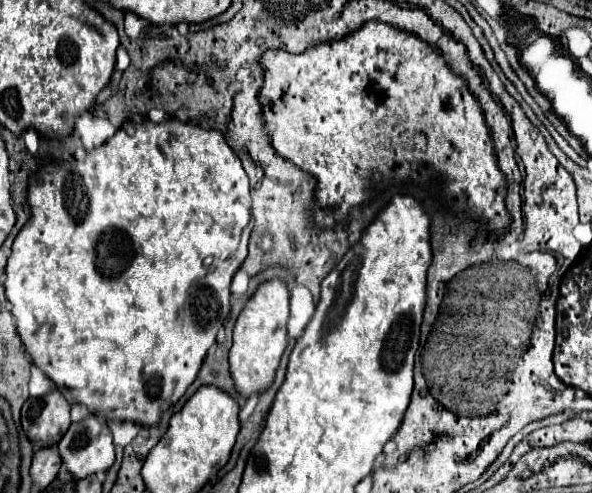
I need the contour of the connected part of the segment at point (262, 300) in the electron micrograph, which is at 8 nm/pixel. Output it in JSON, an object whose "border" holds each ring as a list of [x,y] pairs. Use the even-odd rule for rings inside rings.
{"border":[[[269,280],[259,286],[253,298],[245,304],[233,328],[233,346],[229,352],[229,366],[235,390],[249,398],[251,394],[265,392],[279,368],[281,356],[287,348],[287,318],[289,318],[289,290],[281,280]]]}

